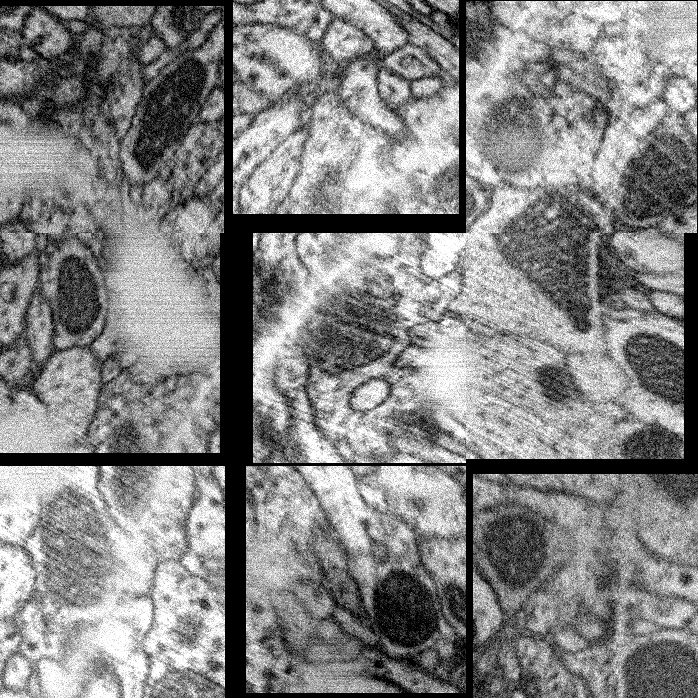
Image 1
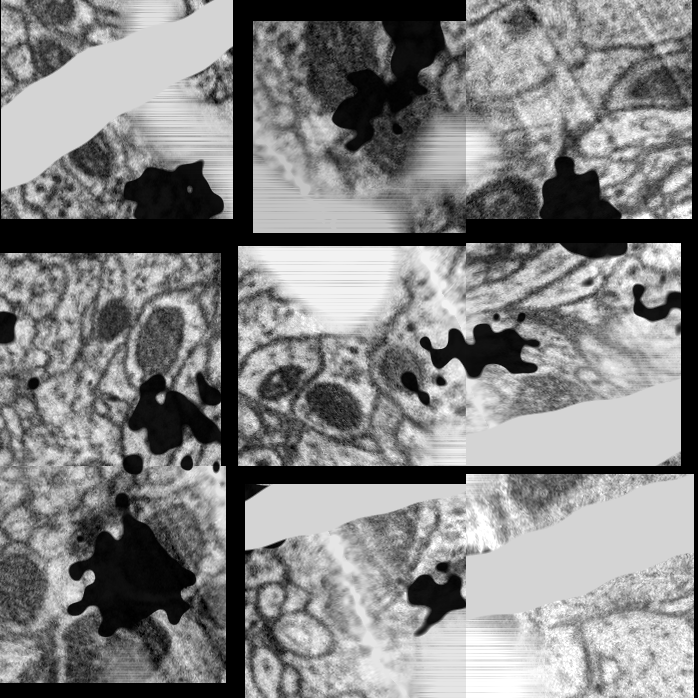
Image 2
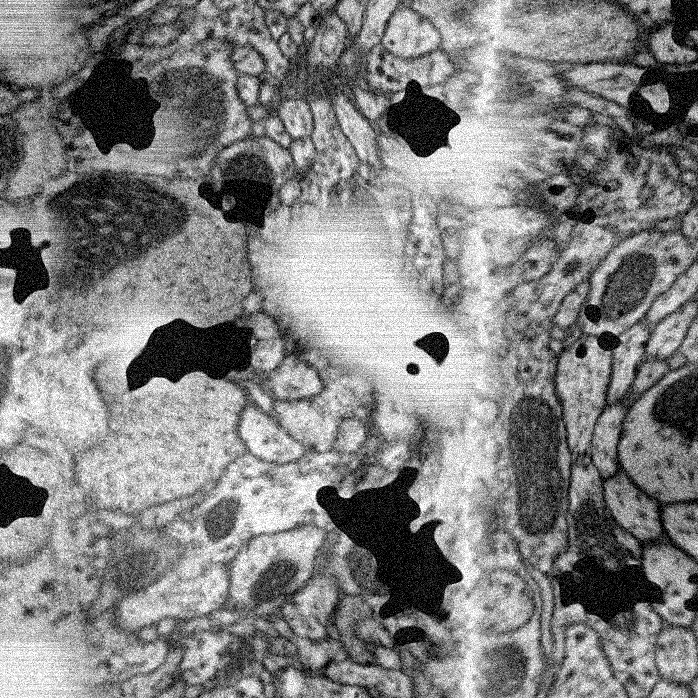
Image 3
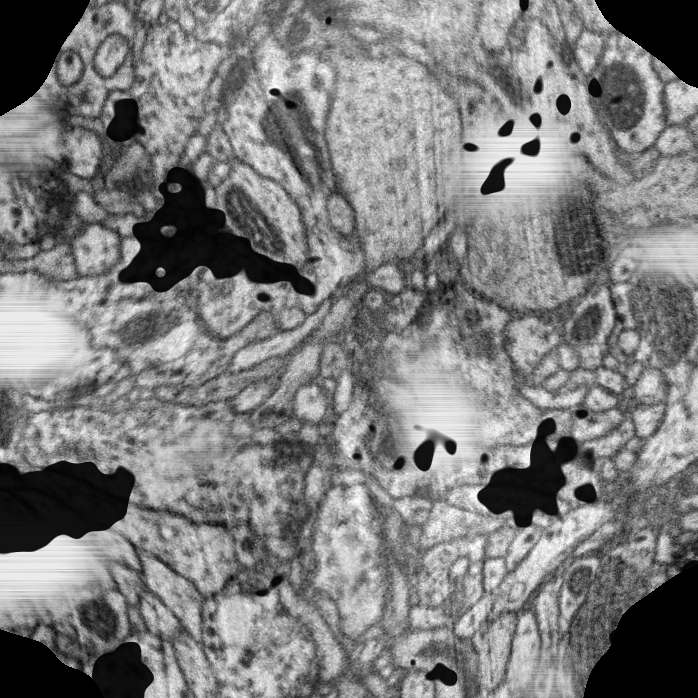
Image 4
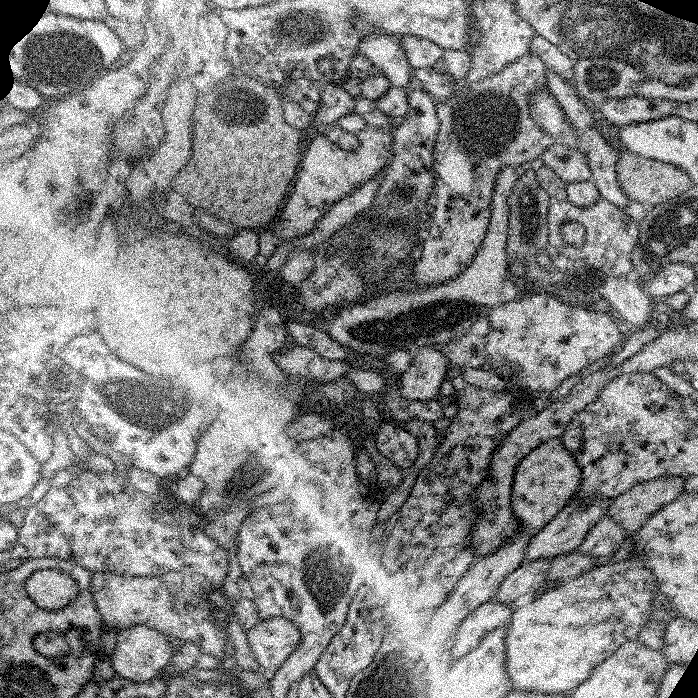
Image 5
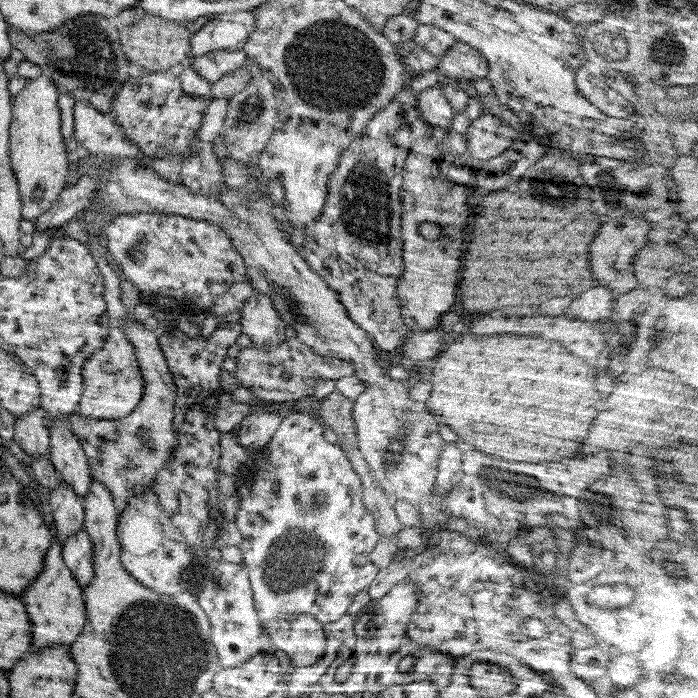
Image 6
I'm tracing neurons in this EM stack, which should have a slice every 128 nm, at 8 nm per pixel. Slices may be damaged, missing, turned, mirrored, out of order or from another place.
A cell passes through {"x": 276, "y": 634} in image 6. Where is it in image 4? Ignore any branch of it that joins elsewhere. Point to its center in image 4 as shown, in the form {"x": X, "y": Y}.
{"x": 94, "y": 247}

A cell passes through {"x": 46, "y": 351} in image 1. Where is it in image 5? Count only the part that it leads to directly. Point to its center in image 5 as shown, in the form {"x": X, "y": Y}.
{"x": 521, "y": 583}

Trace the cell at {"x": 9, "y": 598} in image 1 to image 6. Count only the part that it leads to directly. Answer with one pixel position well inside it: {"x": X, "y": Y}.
{"x": 40, "y": 685}

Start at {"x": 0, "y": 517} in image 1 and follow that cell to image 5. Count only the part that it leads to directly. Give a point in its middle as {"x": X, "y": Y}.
{"x": 474, "y": 684}

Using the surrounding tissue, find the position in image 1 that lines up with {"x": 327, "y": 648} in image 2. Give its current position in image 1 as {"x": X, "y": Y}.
{"x": 387, "y": 369}

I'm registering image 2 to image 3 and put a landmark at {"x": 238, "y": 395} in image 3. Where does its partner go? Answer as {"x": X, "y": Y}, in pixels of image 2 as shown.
{"x": 253, "y": 646}

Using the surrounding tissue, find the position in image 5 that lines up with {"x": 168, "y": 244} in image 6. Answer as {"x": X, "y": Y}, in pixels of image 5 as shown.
{"x": 549, "y": 330}

